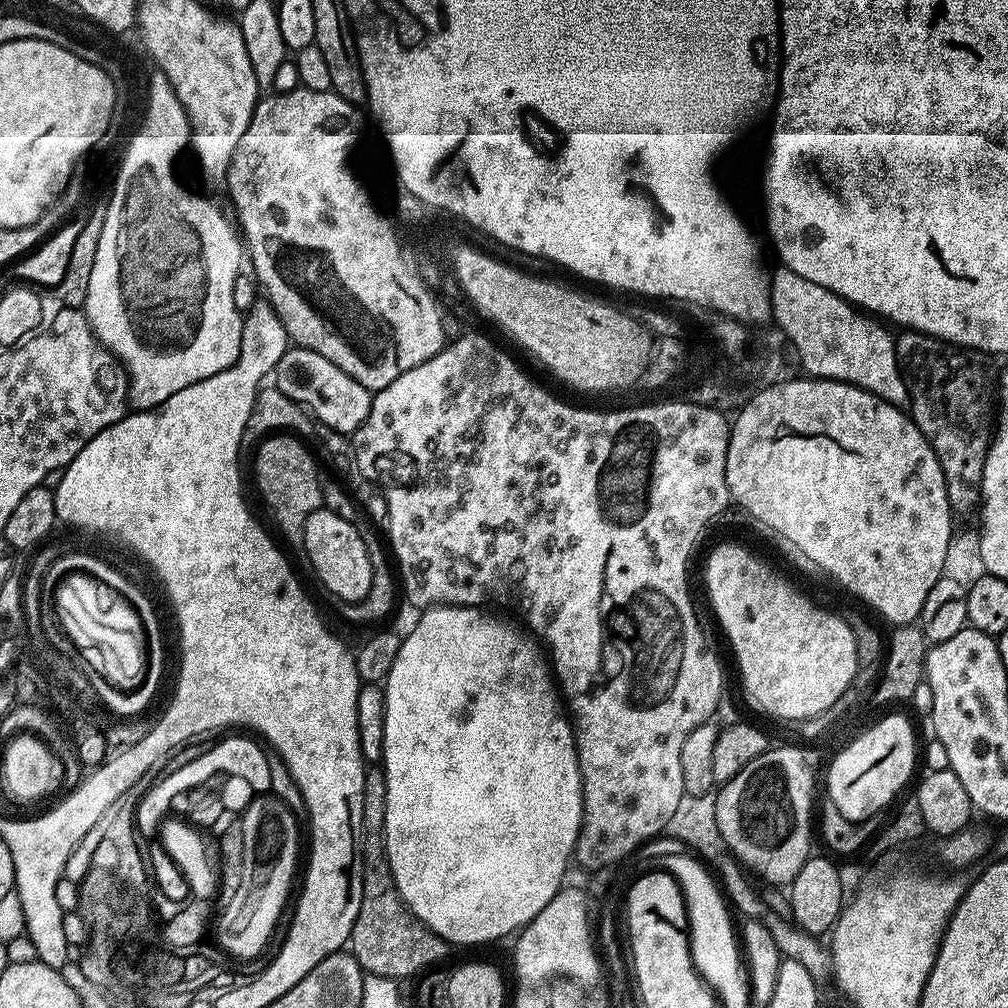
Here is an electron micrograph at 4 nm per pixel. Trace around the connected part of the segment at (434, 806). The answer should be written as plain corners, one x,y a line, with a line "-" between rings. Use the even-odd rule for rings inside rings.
433,606
421,615
413,632
403,641
396,661
386,677
384,701
386,722
382,767
386,778
386,818
382,825
382,847
388,853
390,870
394,874
394,882
401,898
430,931
437,932
452,946
484,944
487,940
496,940
499,936
508,936
512,931
515,933
523,929
544,909
546,902
550,902
550,898
554,898
560,891
560,879
576,850
582,815
580,761
576,759
574,730
562,707
561,693
554,683
553,673
545,657
544,660
540,657
539,650
522,633
487,616
479,607

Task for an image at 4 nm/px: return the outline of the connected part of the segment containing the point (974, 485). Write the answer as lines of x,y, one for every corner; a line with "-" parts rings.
915,330
895,337
900,376
908,391
910,415
918,430
936,452
944,471
948,505
953,513
968,511
982,500
980,481
988,445
994,439
994,417
998,412
998,376
988,365
989,357
974,348
961,348

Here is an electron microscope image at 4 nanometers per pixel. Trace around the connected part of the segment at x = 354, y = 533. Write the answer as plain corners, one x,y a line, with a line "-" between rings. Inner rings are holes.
323,506
309,511
304,523
303,548
326,591
333,592
343,602
357,602
366,598
371,586
373,568
358,530
354,530
354,526
346,522
346,518
338,518
338,514

